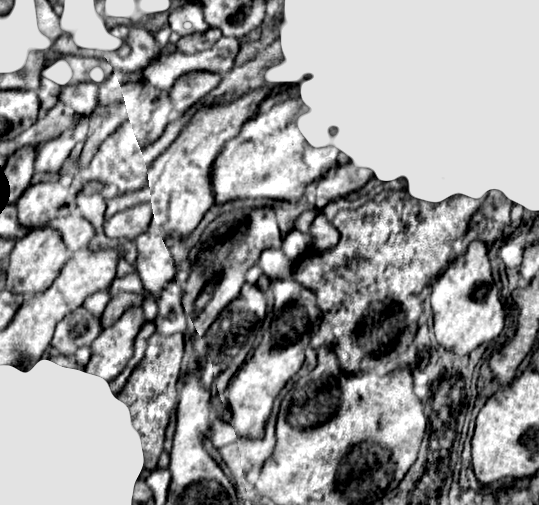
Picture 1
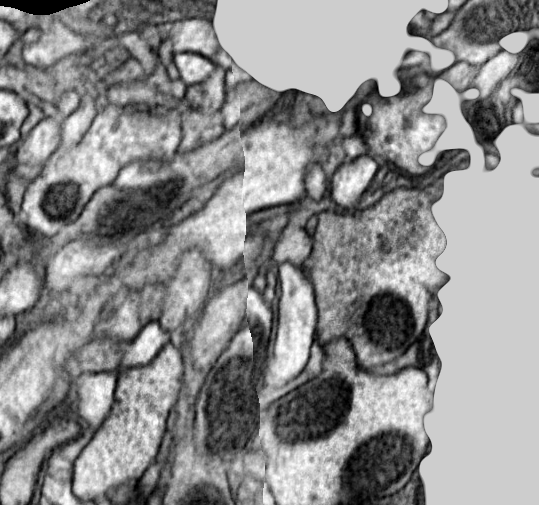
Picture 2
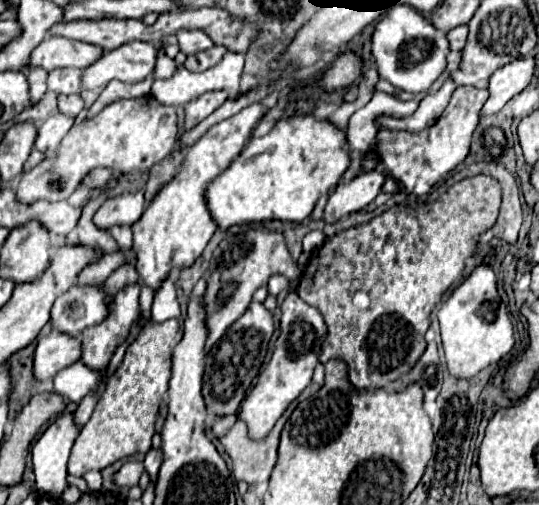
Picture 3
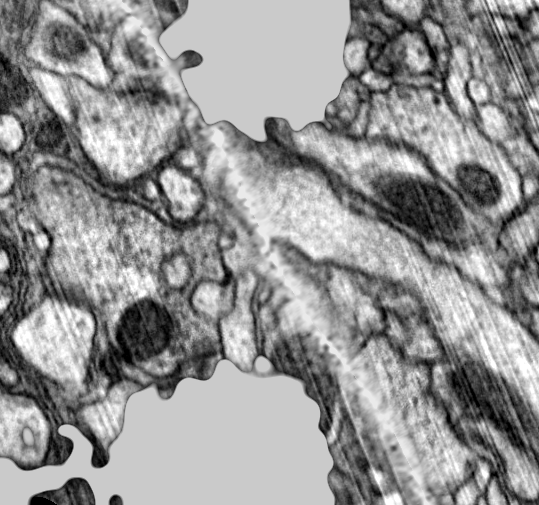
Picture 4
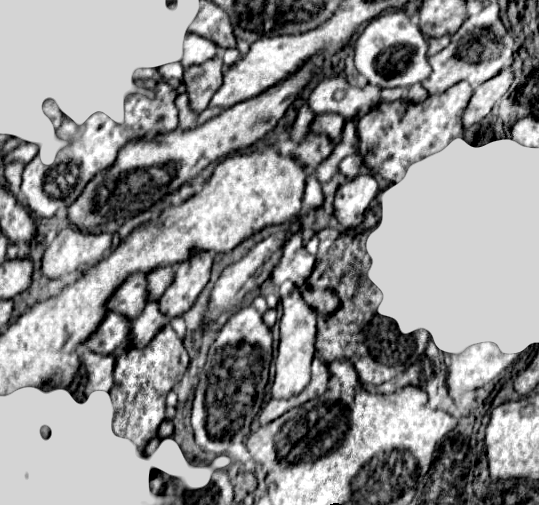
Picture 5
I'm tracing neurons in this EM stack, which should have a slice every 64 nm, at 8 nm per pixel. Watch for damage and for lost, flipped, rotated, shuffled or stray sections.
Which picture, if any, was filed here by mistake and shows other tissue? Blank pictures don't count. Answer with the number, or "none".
none

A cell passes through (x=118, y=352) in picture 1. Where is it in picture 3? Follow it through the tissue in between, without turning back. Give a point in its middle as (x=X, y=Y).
(x=98, y=343)

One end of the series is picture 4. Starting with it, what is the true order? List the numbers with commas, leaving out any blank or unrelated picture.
4, 5, 2, 3, 1

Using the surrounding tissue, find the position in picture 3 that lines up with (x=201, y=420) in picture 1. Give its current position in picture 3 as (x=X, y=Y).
(x=194, y=403)

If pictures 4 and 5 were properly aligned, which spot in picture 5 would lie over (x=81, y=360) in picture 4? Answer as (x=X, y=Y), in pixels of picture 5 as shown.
(x=453, y=367)

